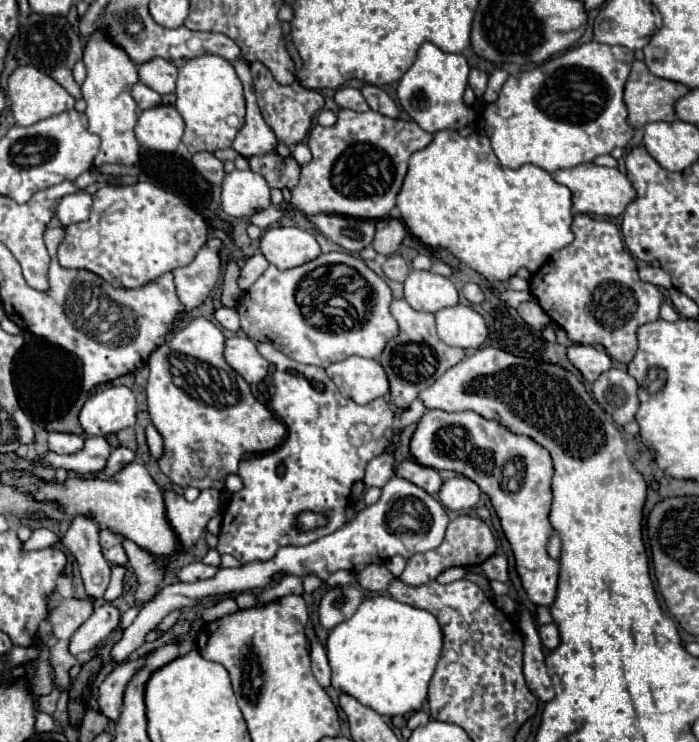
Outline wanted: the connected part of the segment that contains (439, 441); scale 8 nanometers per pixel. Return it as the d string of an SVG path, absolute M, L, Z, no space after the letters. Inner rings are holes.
M428 409L410 439L412 457L426 467L450 469L478 483L480 491L492 501L492 507L500 519L504 537L508 539L520 583L534 605L550 607L556 597L558 561L546 553L546 543L552 535L548 521L552 491L552 459L550 453L534 443L530 437L516 435L496 421L488 421L474 411L448 413L440 409Z

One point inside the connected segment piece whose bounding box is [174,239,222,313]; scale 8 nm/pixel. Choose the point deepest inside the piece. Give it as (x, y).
(193, 283)

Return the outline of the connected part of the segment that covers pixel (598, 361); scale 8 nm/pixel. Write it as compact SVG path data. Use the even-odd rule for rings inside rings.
M576 345L568 347L570 363L582 373L588 383L594 383L598 375L606 373L612 367L612 359L606 351L600 351L592 345Z

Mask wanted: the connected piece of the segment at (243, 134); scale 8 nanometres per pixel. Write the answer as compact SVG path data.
M236 59L232 63L236 69L236 75L240 77L244 85L244 95L246 95L246 125L238 131L232 149L238 151L242 157L252 157L252 155L264 155L274 149L276 137L270 131L270 127L264 123L260 109L256 105L256 95L254 95L254 85L252 85L252 75L250 67L244 59Z

